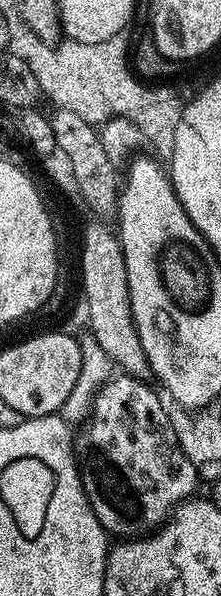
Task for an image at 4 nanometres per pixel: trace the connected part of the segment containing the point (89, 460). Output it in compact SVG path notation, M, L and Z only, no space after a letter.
M125 373L112 376L96 394L90 415L82 427L83 435L77 438L87 499L97 520L111 536L135 536L140 532L154 531L167 520L173 505L182 505L201 486L194 461L179 447L175 433L171 431L169 410L159 399L160 391L147 384L144 379L130 378Z

